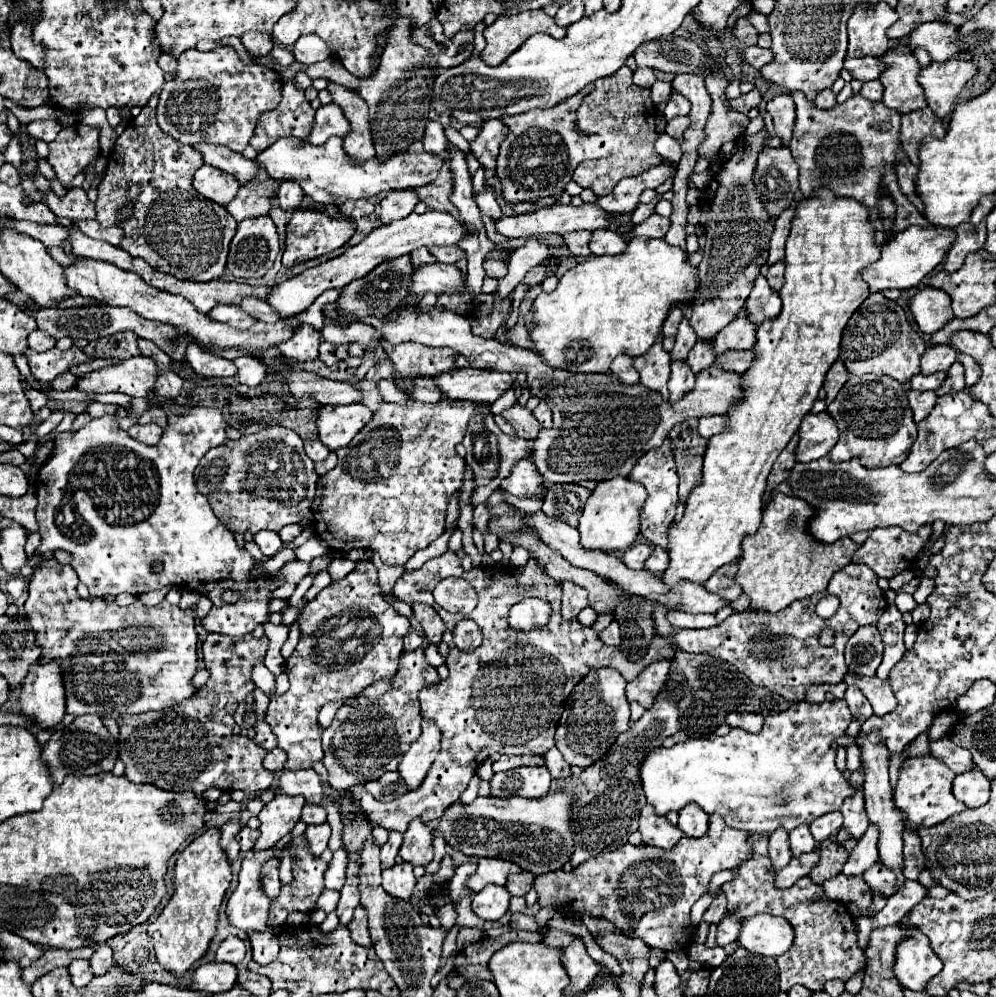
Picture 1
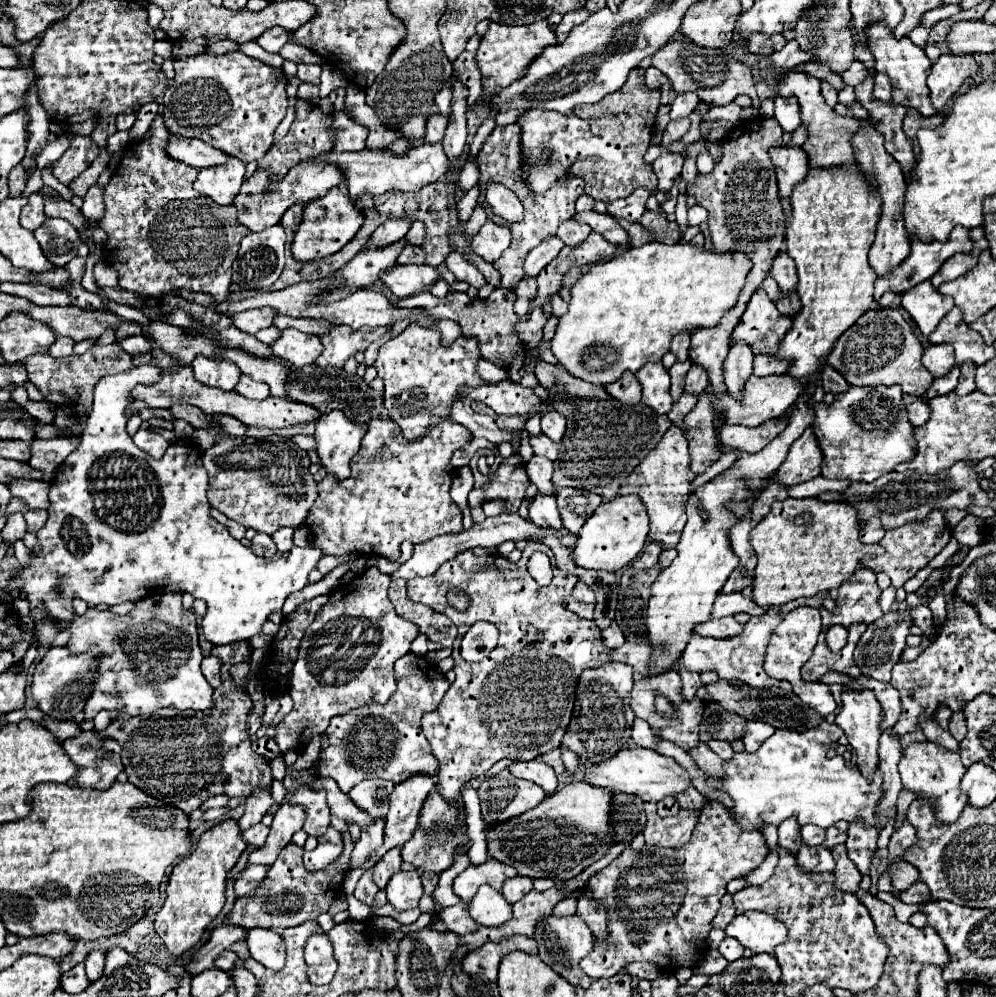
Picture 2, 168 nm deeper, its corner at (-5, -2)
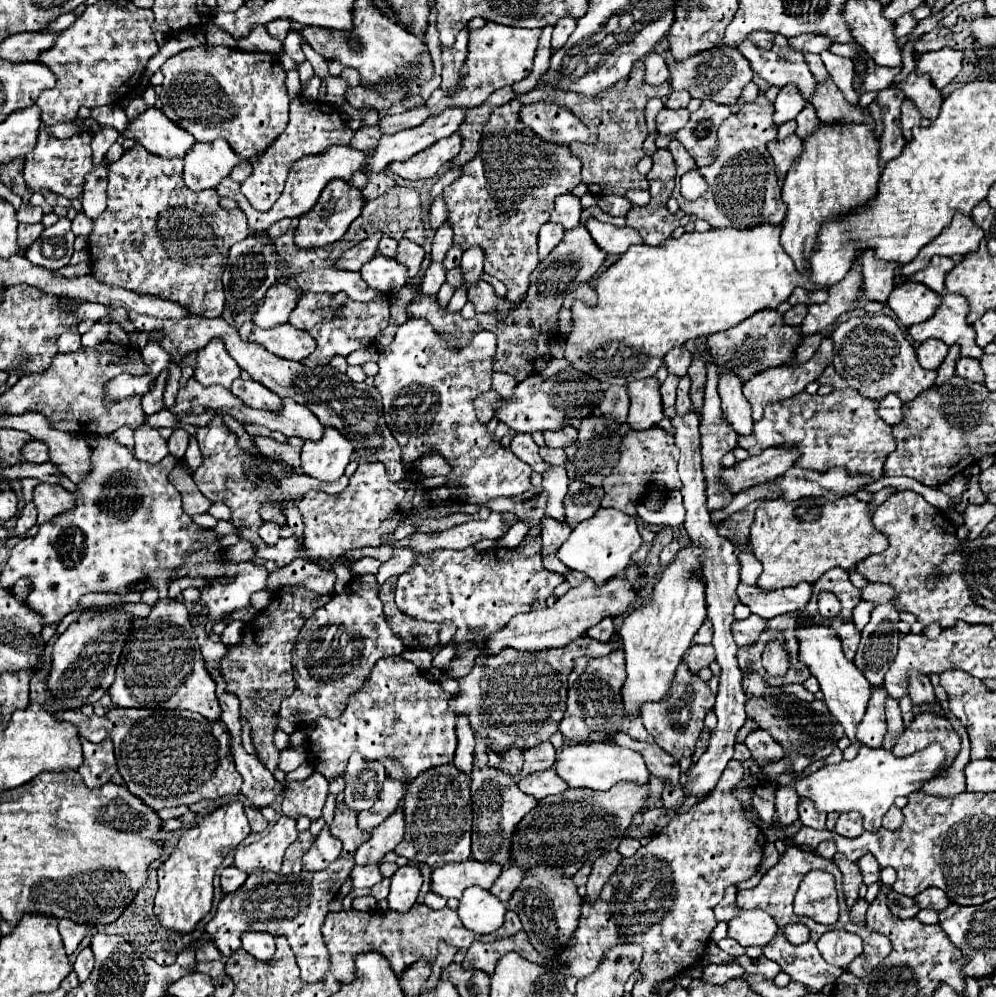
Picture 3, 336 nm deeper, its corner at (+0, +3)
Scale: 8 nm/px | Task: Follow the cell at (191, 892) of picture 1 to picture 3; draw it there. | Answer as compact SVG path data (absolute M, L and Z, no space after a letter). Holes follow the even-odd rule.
M241 801L227 803L213 813L205 815L195 827L187 829L173 853L165 863L159 865L159 891L155 897L155 915L161 925L181 933L191 933L195 925L211 911L213 901L213 875L221 865L223 857L237 847L251 833L249 821L243 811Z

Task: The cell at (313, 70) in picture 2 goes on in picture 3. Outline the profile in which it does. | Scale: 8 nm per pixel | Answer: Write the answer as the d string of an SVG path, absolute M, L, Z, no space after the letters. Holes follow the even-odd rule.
M291 31L291 33L285 37L285 41L283 41L283 49L285 49L283 53L287 53L289 57L293 57L297 65L301 65L301 63L305 61L305 55L303 55L303 51L301 51L301 43L303 43L303 37L301 37L299 31Z

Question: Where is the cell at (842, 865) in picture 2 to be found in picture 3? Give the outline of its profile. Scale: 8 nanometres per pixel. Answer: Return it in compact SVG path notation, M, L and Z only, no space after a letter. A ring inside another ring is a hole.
M835 855L833 859L837 863L837 867L841 869L843 873L843 891L845 891L845 897L847 897L847 905L851 907L855 903L855 899L859 897L859 887L863 883L863 875L861 875L861 869L851 863L845 855Z

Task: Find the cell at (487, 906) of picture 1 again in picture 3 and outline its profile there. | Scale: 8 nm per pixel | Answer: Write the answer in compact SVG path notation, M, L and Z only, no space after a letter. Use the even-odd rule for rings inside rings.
M467 887L457 907L459 919L473 933L493 933L505 923L505 905L481 887Z

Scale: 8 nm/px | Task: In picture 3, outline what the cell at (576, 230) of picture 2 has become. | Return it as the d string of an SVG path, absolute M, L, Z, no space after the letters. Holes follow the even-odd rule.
M565 193L555 199L555 209L551 213L551 223L559 223L565 229L573 229L579 225L579 215L581 215L581 203L579 197Z

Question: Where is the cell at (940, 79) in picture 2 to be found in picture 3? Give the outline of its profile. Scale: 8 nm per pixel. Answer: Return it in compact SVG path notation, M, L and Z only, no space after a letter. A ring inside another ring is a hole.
M941 49L935 53L931 51L931 53L919 57L919 61L915 65L915 73L931 75L935 87L943 89L961 71L961 59L963 59L963 53L955 51L955 49Z

